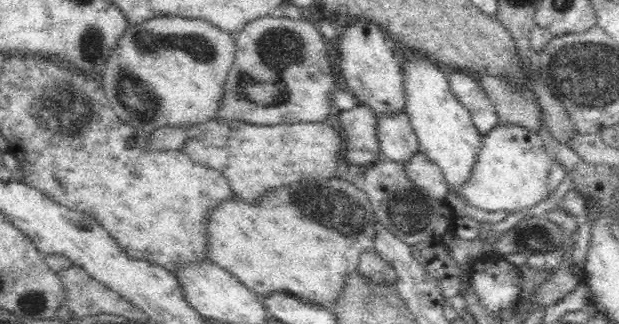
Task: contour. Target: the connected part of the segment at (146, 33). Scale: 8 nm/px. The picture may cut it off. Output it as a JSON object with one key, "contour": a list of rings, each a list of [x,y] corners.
{"contour":[[[179,17],[149,19],[147,23],[131,25],[127,31],[123,31],[123,35],[117,41],[117,47],[105,63],[103,77],[99,81],[117,117],[137,131],[145,131],[151,135],[155,129],[167,125],[203,127],[203,123],[211,121],[221,107],[223,85],[227,79],[227,71],[233,65],[233,53],[235,37],[219,31],[219,27],[215,27],[213,23]]]}

